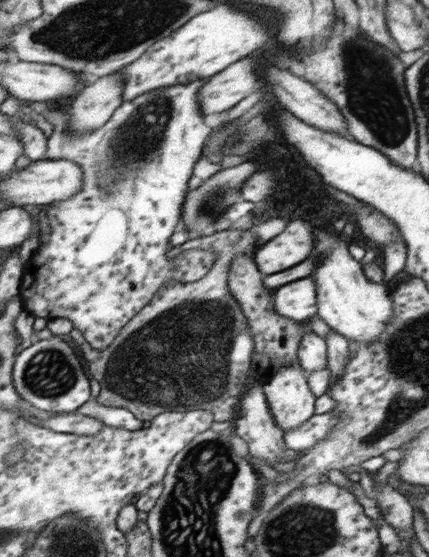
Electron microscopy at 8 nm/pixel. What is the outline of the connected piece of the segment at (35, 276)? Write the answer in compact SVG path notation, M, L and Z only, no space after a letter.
M205 78L198 79L195 82L187 82L186 84L179 84L178 86L169 86L159 88L140 95L131 101L124 101L122 106L114 113L114 117L106 123L105 126L98 130L85 132L84 134L70 134L68 132L68 121L70 118L67 108L57 107L55 102L32 102L30 105L37 113L47 119L49 123L54 125L54 131L50 137L50 143L47 147L48 151L46 157L49 160L68 159L76 161L84 171L84 186L83 189L67 201L55 202L52 207L45 210L49 226L50 237L47 244L39 244L39 248L33 252L29 261L24 267L24 276L22 279L21 296L24 300L24 307L33 312L36 317L43 317L46 321L53 321L53 319L68 319L73 323L73 327L79 329L84 333L85 339L95 349L107 349L122 333L122 329L139 313L142 309L149 305L154 295L158 293L159 289L164 287L166 283L176 279L181 283L189 283L190 281L197 281L201 279L214 262L215 253L207 248L205 250L188 249L182 251L176 258L169 261L167 259L167 251L171 249L170 239L171 235L181 227L182 215L185 213L185 203L187 193L187 179L191 177L195 161L201 153L203 141L207 139L209 127L203 125L203 117L201 117L201 104L198 100L198 90L206 83Z

